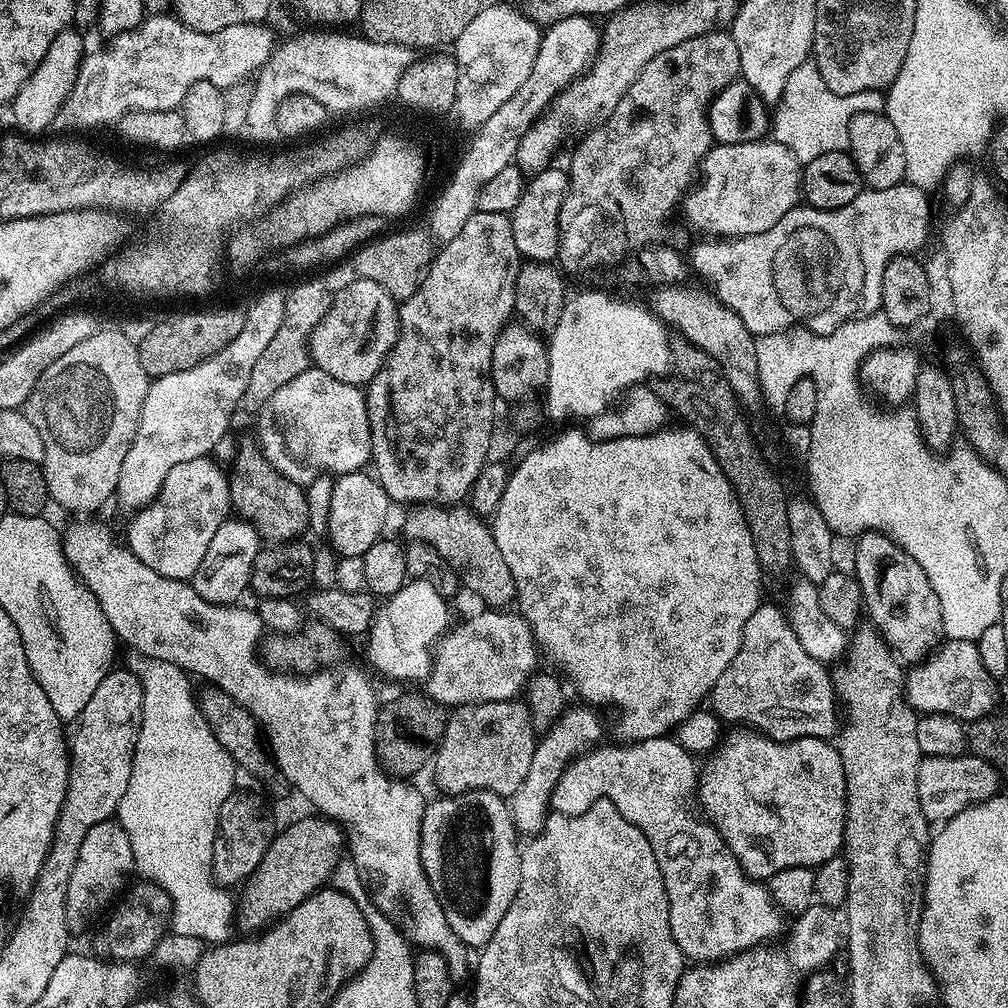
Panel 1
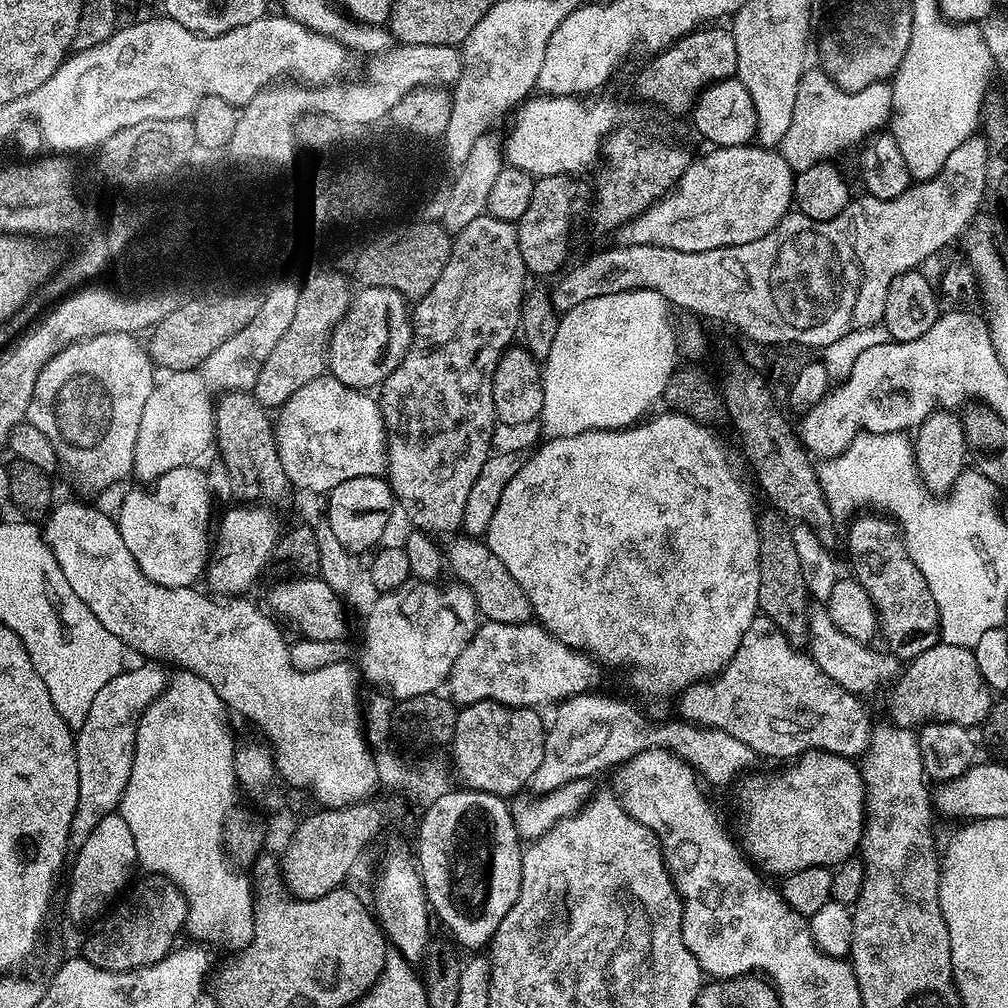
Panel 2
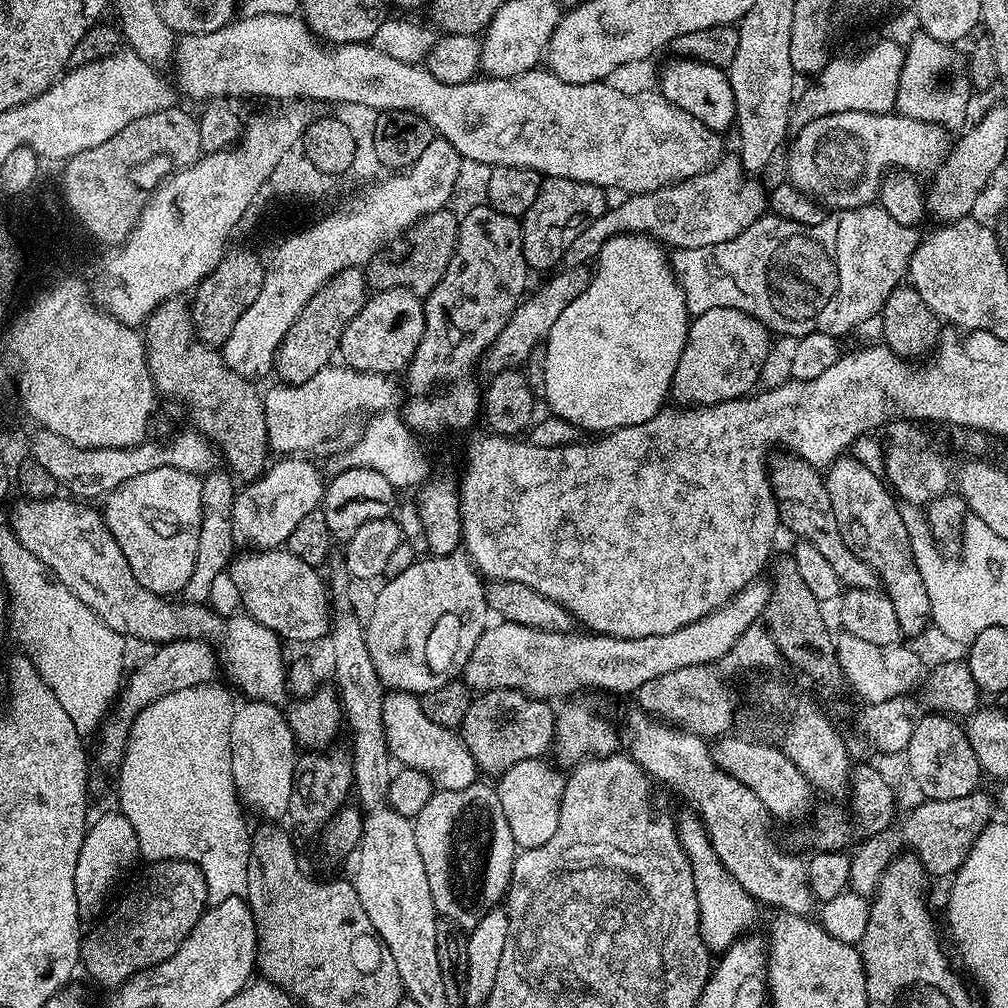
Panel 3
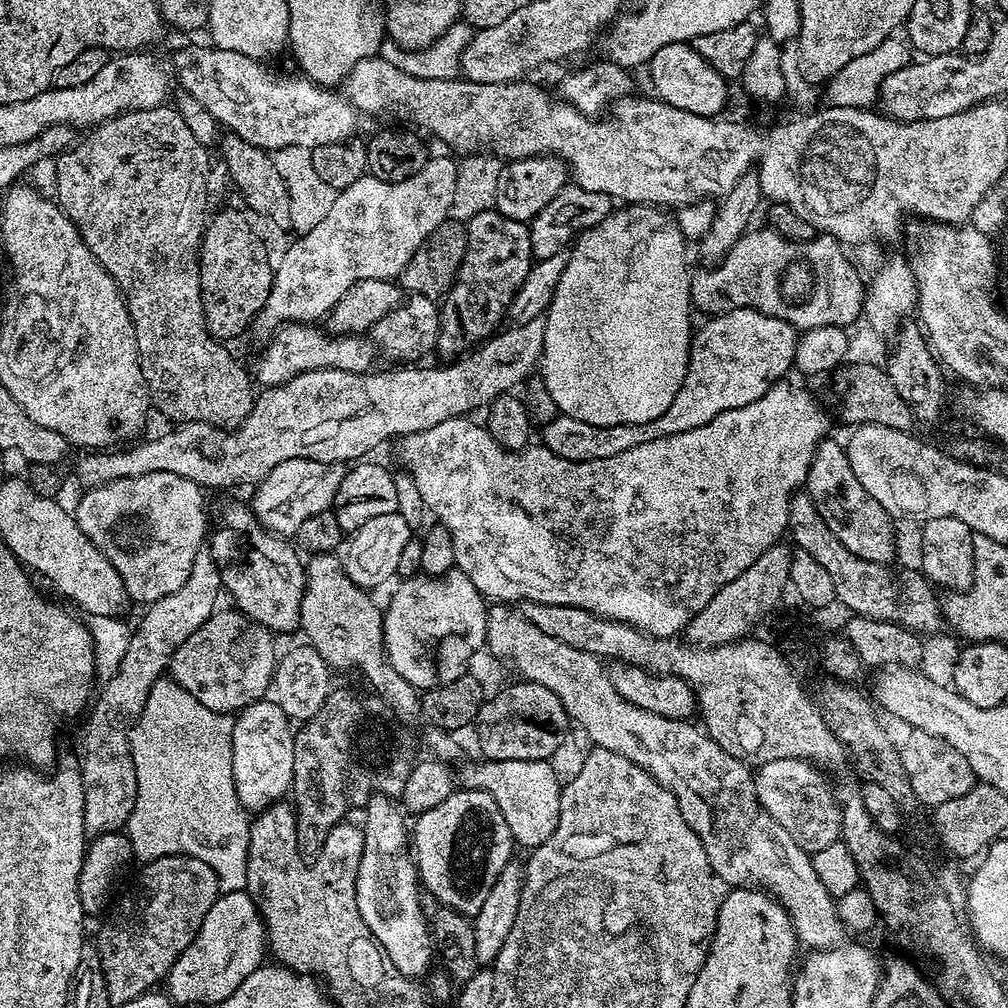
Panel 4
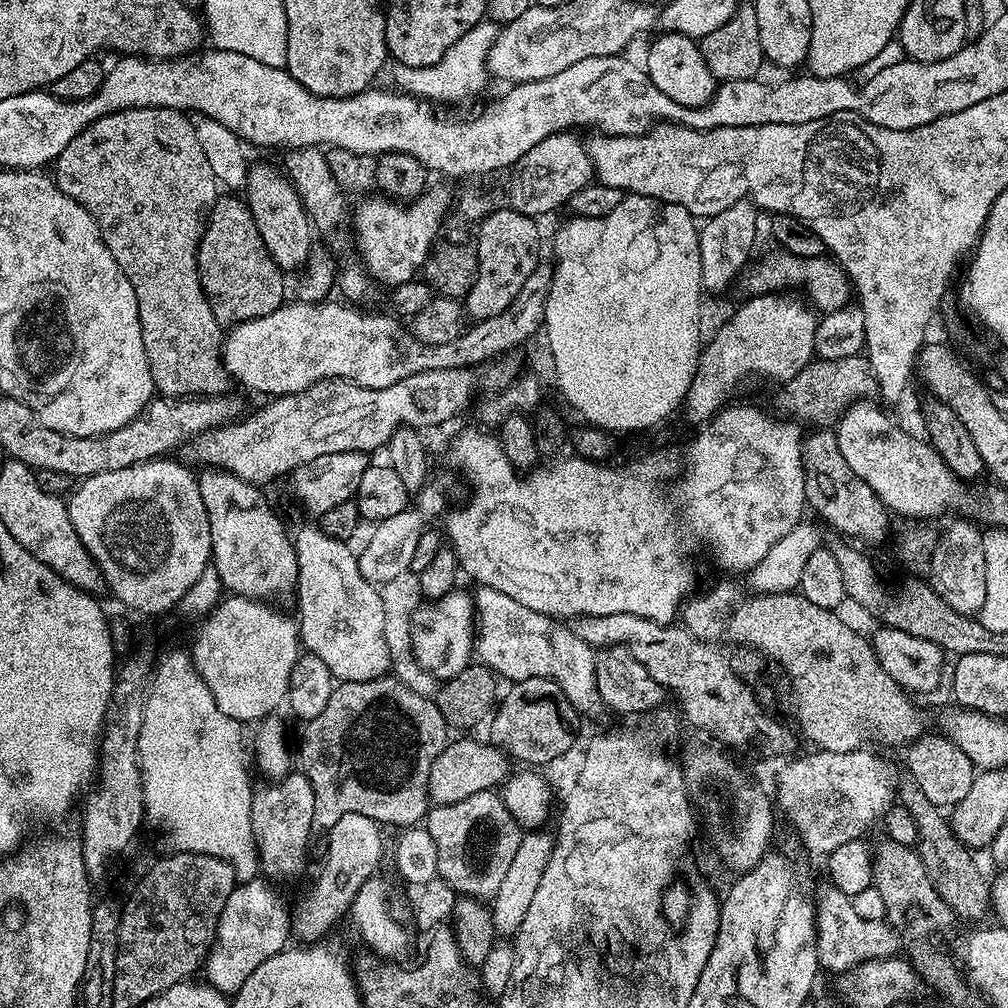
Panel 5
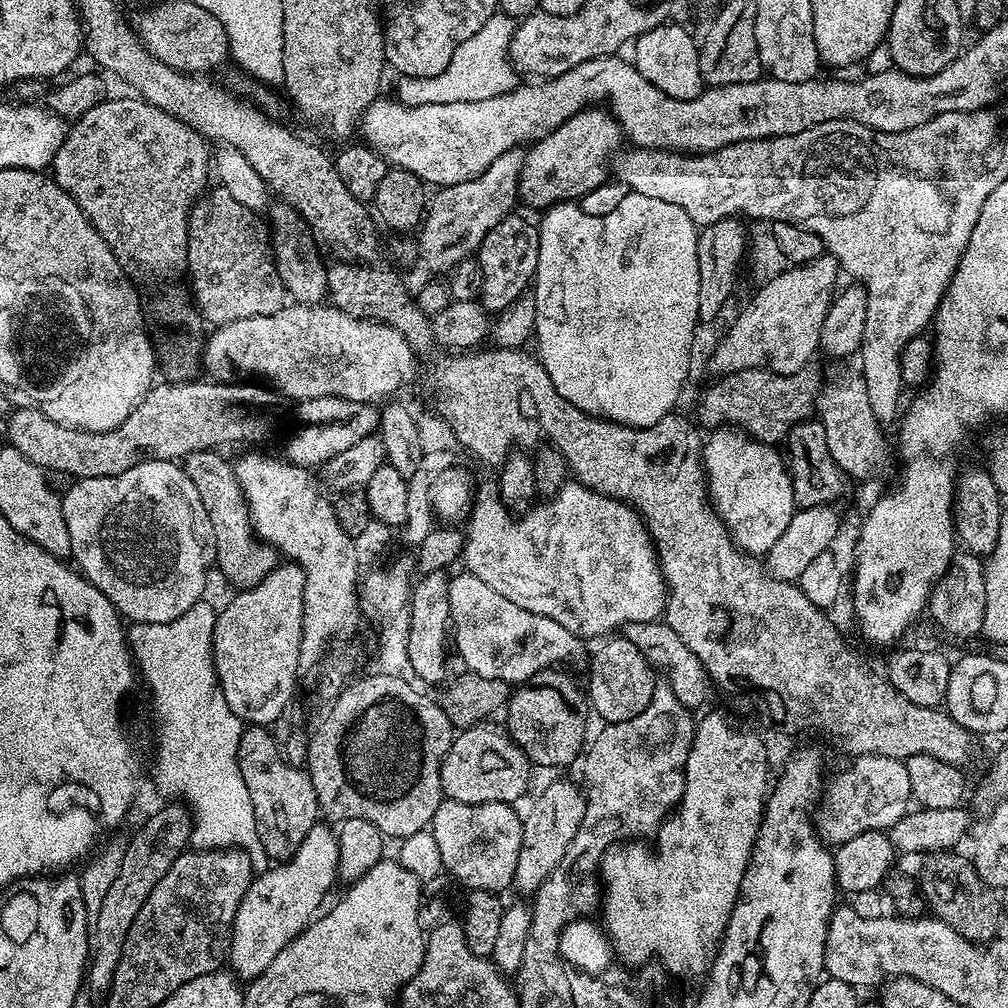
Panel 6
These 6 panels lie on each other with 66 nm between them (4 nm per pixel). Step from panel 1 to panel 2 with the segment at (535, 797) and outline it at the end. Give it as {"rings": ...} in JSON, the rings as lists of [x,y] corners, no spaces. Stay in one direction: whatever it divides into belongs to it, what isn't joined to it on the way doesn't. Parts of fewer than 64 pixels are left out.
{"rings":[[[580,693],[561,701],[555,707],[556,712],[544,735],[541,765],[530,781],[535,793],[548,795],[571,781],[589,779],[608,768],[615,769],[646,749],[658,748],[661,721],[646,722],[632,703],[598,693]]]}

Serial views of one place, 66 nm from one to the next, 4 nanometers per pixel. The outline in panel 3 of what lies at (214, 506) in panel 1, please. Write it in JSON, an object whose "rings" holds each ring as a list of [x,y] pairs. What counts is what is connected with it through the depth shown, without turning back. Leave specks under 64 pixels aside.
{"rings":[[[177,468],[150,470],[146,474],[138,474],[138,478],[122,482],[122,486],[108,493],[103,504],[104,525],[118,542],[136,581],[156,596],[168,598],[176,594],[172,592],[183,593],[198,554],[199,528],[202,526],[201,477]]]}

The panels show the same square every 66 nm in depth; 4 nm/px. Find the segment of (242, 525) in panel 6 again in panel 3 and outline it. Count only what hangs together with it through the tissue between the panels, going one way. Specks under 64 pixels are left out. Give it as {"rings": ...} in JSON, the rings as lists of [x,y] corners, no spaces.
{"rings":[[[270,548],[248,555],[252,556],[233,559],[230,564],[232,584],[244,603],[243,611],[276,633],[281,641],[297,640],[300,644],[323,641],[329,635],[330,621],[330,597],[325,577],[320,577],[317,569],[287,550]]]}

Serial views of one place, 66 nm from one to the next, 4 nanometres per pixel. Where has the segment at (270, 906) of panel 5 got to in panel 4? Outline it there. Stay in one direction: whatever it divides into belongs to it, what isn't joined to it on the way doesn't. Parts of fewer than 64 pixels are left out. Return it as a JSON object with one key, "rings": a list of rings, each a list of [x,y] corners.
{"rings":[[[247,891],[224,892],[214,902],[210,914],[200,927],[194,942],[180,955],[166,981],[167,995],[177,1005],[216,1004],[223,1005],[234,990],[265,963],[266,921],[253,897]]]}

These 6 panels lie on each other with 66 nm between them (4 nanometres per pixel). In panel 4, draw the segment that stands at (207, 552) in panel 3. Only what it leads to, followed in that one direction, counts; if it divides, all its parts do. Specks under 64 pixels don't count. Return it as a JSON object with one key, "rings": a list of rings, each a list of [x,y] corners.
{"rings":[[[207,555],[196,556],[195,564],[191,567],[190,576],[179,587],[174,595],[167,595],[145,607],[145,612],[138,628],[134,628],[129,637],[127,652],[123,655],[119,668],[105,682],[88,718],[84,732],[84,754],[80,761],[81,776],[83,778],[84,826],[94,836],[105,832],[119,831],[127,825],[129,814],[133,810],[133,802],[137,796],[137,774],[133,766],[133,758],[129,750],[128,733],[148,701],[152,687],[167,671],[168,664],[182,644],[194,632],[206,624],[217,611],[218,596],[222,594],[220,566]]]}

